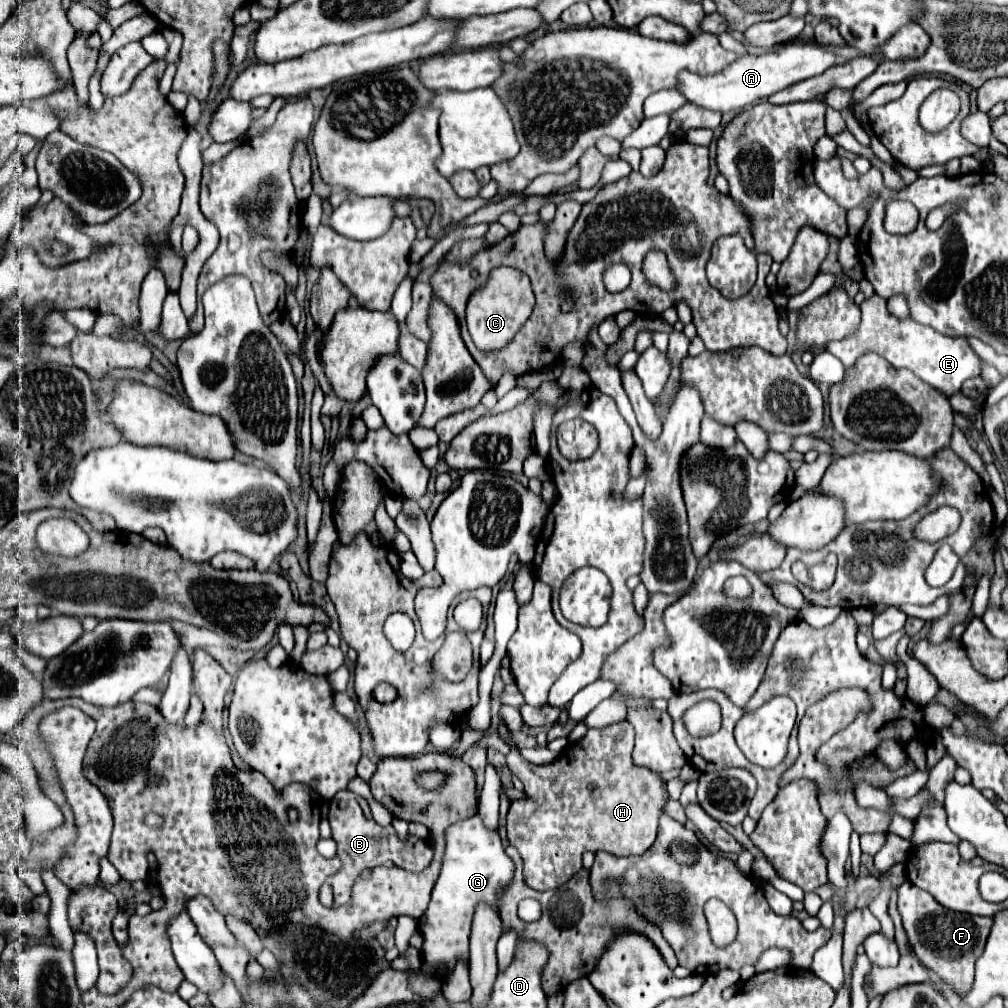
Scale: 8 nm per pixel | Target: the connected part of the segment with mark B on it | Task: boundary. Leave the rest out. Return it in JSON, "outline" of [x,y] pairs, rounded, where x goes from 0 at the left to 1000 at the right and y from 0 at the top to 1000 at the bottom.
{"outline":[[[339,784],[327,794],[327,806],[325,806],[329,831],[333,835],[333,851],[339,855],[339,863],[323,873],[323,877],[317,883],[317,895],[321,899],[336,900],[344,897],[348,892],[349,880],[353,869],[363,859],[377,859],[381,855],[391,855],[393,859],[399,859],[407,865],[419,865],[429,855],[429,839],[425,833],[415,829],[405,829],[405,835],[397,835],[393,829],[391,819],[377,819],[371,815],[365,796],[347,786]]]}

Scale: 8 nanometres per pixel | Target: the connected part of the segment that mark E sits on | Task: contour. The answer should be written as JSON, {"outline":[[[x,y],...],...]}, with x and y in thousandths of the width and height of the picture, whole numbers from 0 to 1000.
{"outline":[[[869,292],[865,296],[861,296],[859,300],[855,300],[853,308],[855,308],[855,319],[853,319],[851,331],[847,335],[839,335],[835,339],[821,339],[821,343],[819,343],[819,347],[825,353],[829,353],[837,363],[845,363],[853,351],[865,347],[865,349],[871,349],[873,353],[877,353],[885,363],[905,367],[913,377],[917,377],[919,381],[923,381],[929,387],[935,387],[938,393],[952,389],[952,383],[956,377],[972,373],[972,369],[974,369],[972,355],[962,345],[958,335],[937,333],[921,323],[911,323],[909,319],[905,319],[905,315],[899,315],[893,319],[881,310],[879,298]]]}

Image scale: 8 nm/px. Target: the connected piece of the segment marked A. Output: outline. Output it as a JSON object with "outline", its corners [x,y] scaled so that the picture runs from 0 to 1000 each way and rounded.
{"outline":[[[782,42],[782,46],[774,46],[772,50],[764,50],[756,56],[744,54],[740,58],[732,58],[726,65],[718,67],[710,75],[692,75],[692,73],[685,73],[685,71],[677,71],[673,91],[679,93],[683,97],[683,101],[700,105],[702,109],[734,111],[742,103],[750,103],[754,99],[760,99],[768,91],[778,89],[780,85],[786,85],[800,77],[812,75],[827,63],[829,63],[829,56],[819,46]]]}

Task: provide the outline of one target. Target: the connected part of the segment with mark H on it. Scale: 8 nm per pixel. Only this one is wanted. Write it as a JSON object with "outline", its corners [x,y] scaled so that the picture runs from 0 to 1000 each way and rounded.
{"outline":[[[494,712],[494,728],[506,742],[502,756],[508,768],[516,772],[522,788],[526,790],[524,794],[508,796],[504,806],[504,833],[514,841],[520,853],[520,873],[526,881],[540,885],[562,877],[563,871],[577,861],[577,847],[581,843],[601,843],[609,849],[625,849],[637,847],[649,837],[653,810],[659,804],[659,786],[651,768],[627,758],[629,724],[625,716],[613,716],[601,722],[585,722],[575,736],[563,738],[554,756],[548,760],[532,760],[520,754],[514,742],[506,736],[506,724],[498,712]]]}

